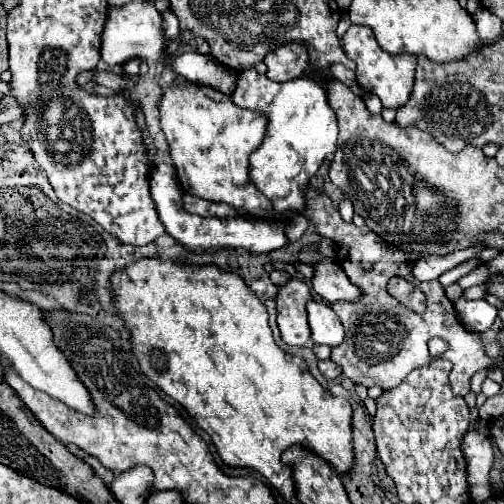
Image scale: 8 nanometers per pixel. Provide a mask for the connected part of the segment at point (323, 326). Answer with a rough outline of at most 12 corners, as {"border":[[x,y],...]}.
{"border":[[309,301],[313,343],[337,347],[343,325],[327,303]]}

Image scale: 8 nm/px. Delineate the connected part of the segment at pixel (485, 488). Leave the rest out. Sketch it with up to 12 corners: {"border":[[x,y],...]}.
{"border":[[469,429],[463,437],[469,496],[492,497],[491,439]]}

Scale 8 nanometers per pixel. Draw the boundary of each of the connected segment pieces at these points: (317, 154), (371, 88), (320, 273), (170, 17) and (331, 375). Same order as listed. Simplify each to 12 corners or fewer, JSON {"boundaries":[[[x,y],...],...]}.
{"boundaries":[[[255,69],[231,101],[267,115],[249,181],[275,213],[305,191],[337,149],[337,119],[309,77]],[[365,25],[341,39],[357,83],[399,109],[413,89],[417,57],[391,55]],[[337,259],[315,263],[313,291],[329,303],[359,301]],[[171,9],[163,15],[165,35],[177,37],[179,31],[179,19]],[[331,359],[319,361],[319,371],[325,379],[337,379],[341,367]]]}

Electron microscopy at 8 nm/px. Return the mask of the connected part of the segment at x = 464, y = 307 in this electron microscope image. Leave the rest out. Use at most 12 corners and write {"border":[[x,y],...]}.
{"border":[[485,299],[455,303],[461,325],[475,333],[487,331],[497,309]]}

